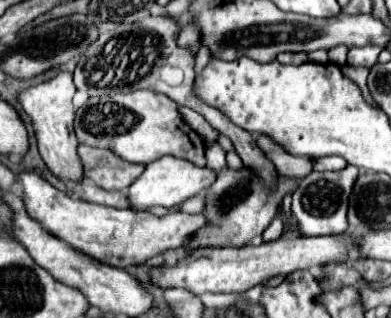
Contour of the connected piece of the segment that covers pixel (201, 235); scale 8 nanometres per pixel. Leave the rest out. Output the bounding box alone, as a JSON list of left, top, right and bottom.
[194,168,296,246]

